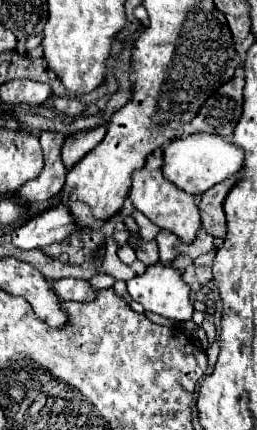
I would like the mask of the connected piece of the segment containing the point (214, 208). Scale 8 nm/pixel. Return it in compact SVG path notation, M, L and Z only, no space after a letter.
M233 176L217 186L213 186L211 190L207 190L201 200L199 200L199 210L201 210L201 224L205 228L205 232L211 232L215 238L223 240L227 234L227 224L225 224L225 214L223 214L223 200L227 196L227 192L231 190L231 186L237 182L239 178Z

